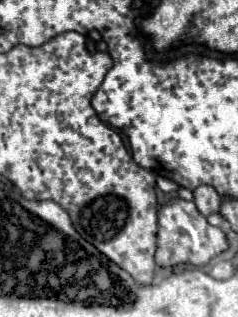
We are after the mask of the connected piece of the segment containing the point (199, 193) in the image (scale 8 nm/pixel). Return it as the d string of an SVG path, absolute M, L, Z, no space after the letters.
M201 185L193 191L195 195L195 205L199 209L199 213L203 213L205 217L209 217L211 213L217 213L219 211L219 205L221 205L221 197L217 195L217 191L213 187L207 187L207 185Z

